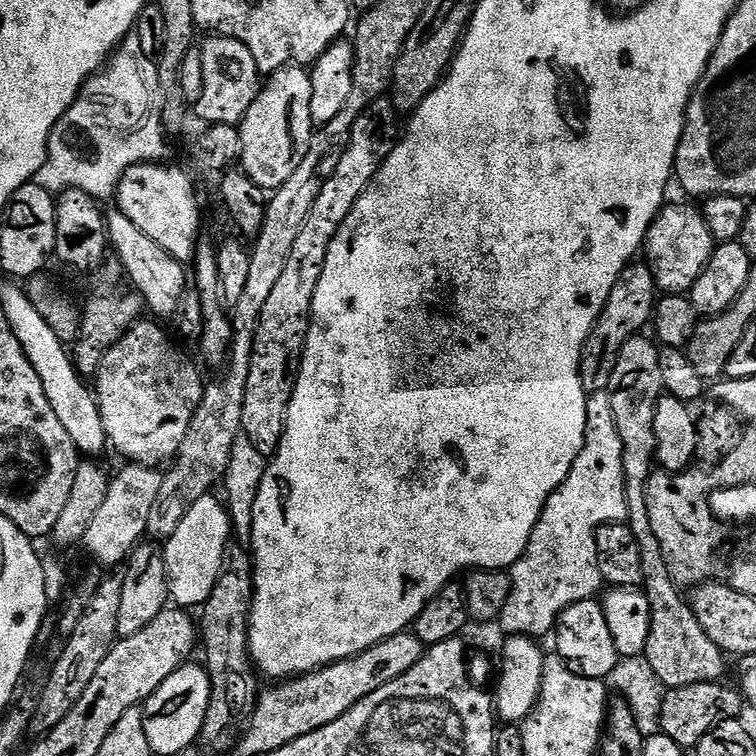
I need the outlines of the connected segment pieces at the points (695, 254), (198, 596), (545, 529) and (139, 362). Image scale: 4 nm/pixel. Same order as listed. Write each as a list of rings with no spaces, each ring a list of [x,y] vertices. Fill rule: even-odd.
[[[665,203],[648,228],[642,249],[643,259],[651,270],[657,289],[669,296],[683,296],[694,286],[698,274],[710,262],[714,241],[706,226],[703,211],[695,203]]]
[[[209,494],[198,498],[198,502],[186,510],[186,518],[178,522],[178,530],[174,530],[162,544],[171,603],[185,610],[199,609],[206,598],[210,598],[210,590],[214,590],[214,582],[218,582],[218,574],[224,565],[224,552],[233,539],[228,509],[214,497]]]
[[[607,391],[594,392],[589,395],[586,402],[586,438],[582,450],[578,454],[578,458],[574,458],[574,466],[570,466],[570,474],[566,478],[566,482],[562,482],[562,486],[558,486],[558,490],[554,490],[554,494],[550,494],[550,498],[546,502],[546,506],[540,511],[538,522],[534,526],[534,530],[530,534],[530,542],[526,546],[526,550],[520,555],[520,561],[513,564],[510,569],[511,575],[511,592],[510,597],[506,600],[500,615],[498,626],[505,631],[505,635],[513,636],[530,636],[533,638],[548,632],[551,633],[555,629],[555,624],[560,612],[566,606],[573,605],[574,602],[586,601],[593,599],[597,593],[601,591],[604,579],[598,570],[598,550],[596,549],[596,530],[603,524],[622,524],[627,521],[628,511],[626,510],[626,490],[624,489],[624,467],[622,466],[622,438],[618,438],[618,426],[614,426],[614,413],[610,407],[610,398]]]
[[[144,318],[133,324],[100,360],[94,395],[109,445],[116,447],[125,461],[164,466],[176,459],[178,446],[182,446],[182,438],[190,428],[190,418],[194,418],[194,410],[202,400],[206,380],[188,361],[187,354],[179,352],[171,338],[151,322],[156,323]]]

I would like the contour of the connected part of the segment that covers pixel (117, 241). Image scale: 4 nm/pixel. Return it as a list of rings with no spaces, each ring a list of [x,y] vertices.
[[[112,208],[105,213],[105,228],[108,231],[108,241],[113,253],[118,254],[118,258],[130,278],[135,291],[144,300],[145,309],[153,316],[168,316],[181,309],[185,294],[184,286],[188,284],[188,272],[186,274],[185,265],[174,259],[170,254],[158,246],[156,242],[146,237],[146,234],[139,230],[138,226],[130,218],[117,208]]]

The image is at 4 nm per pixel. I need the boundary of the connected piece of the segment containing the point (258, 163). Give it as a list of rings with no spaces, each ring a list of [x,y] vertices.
[[[289,66],[271,73],[256,93],[250,110],[238,125],[241,150],[239,167],[260,188],[275,190],[294,174],[294,166],[302,162],[314,125],[310,114],[312,78],[304,66]]]

